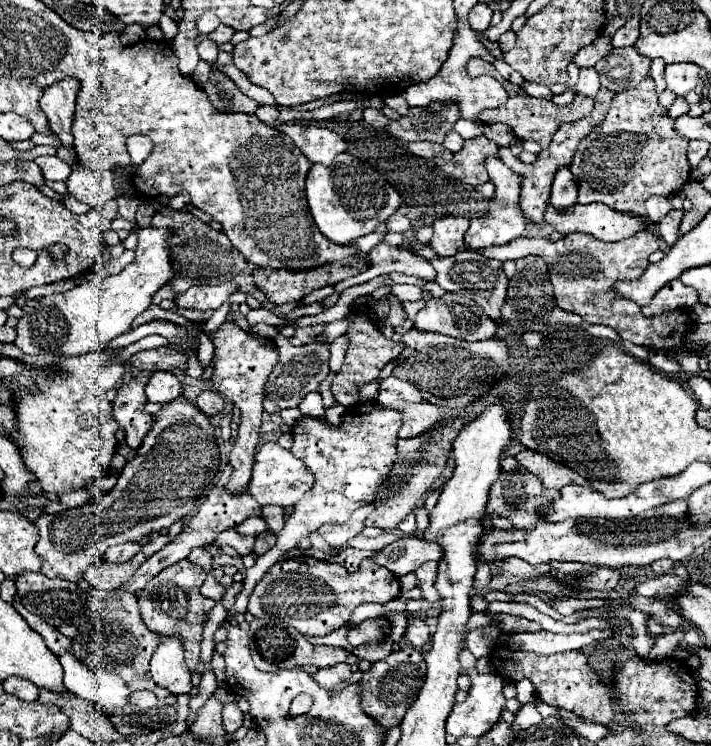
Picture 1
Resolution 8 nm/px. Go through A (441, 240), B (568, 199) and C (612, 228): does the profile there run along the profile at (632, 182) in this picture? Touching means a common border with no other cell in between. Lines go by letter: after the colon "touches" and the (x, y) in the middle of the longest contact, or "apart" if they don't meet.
A: apart
B: touches (577, 183)
C: touches (612, 207)

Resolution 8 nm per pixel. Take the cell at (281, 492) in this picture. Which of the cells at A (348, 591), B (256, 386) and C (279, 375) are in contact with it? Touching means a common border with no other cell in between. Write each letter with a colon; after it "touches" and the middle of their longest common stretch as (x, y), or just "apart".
A: apart
B: touches (252, 464)
C: apart

